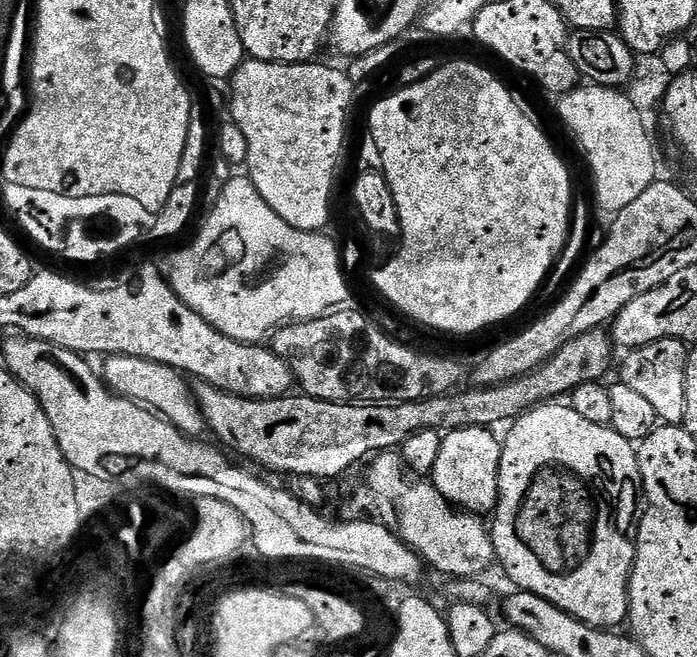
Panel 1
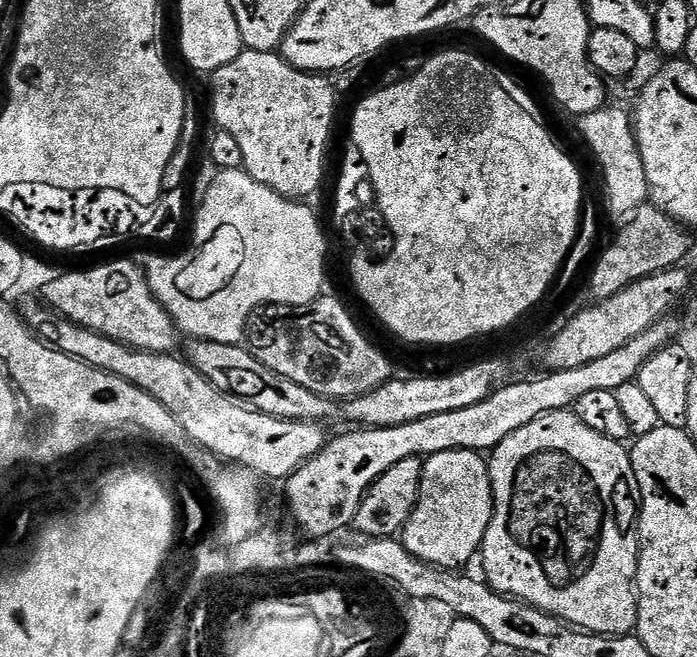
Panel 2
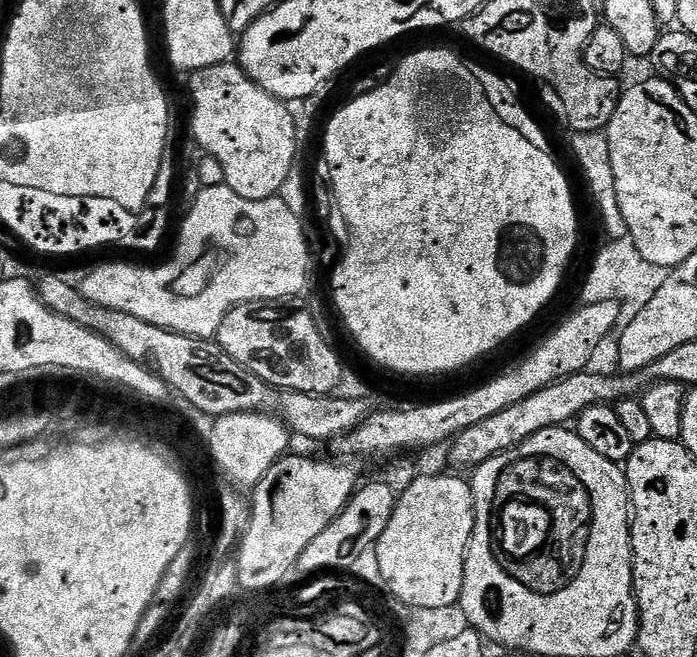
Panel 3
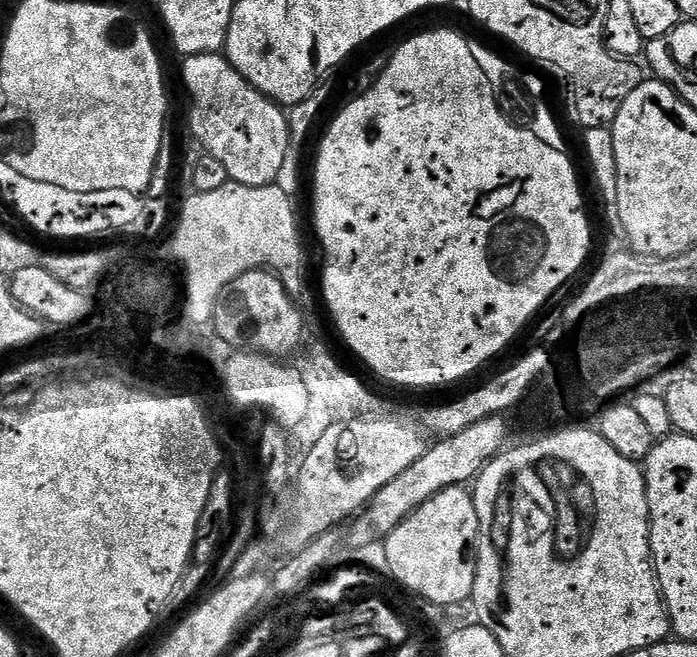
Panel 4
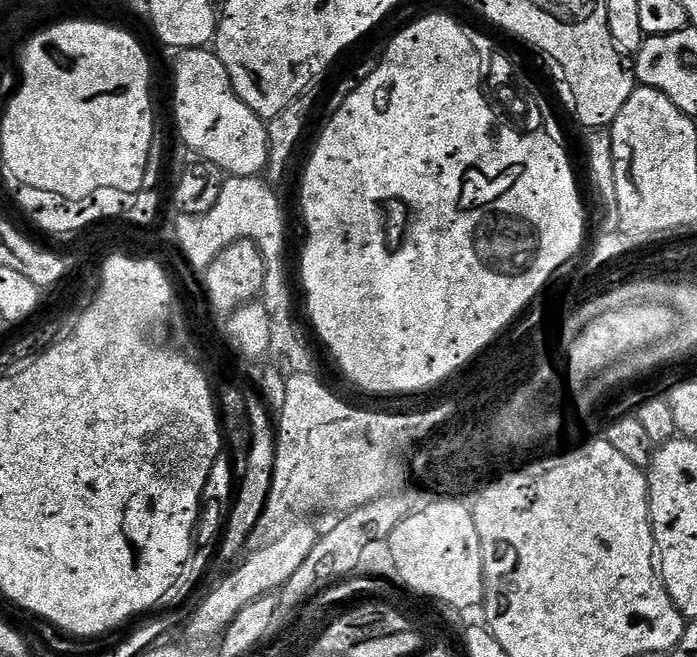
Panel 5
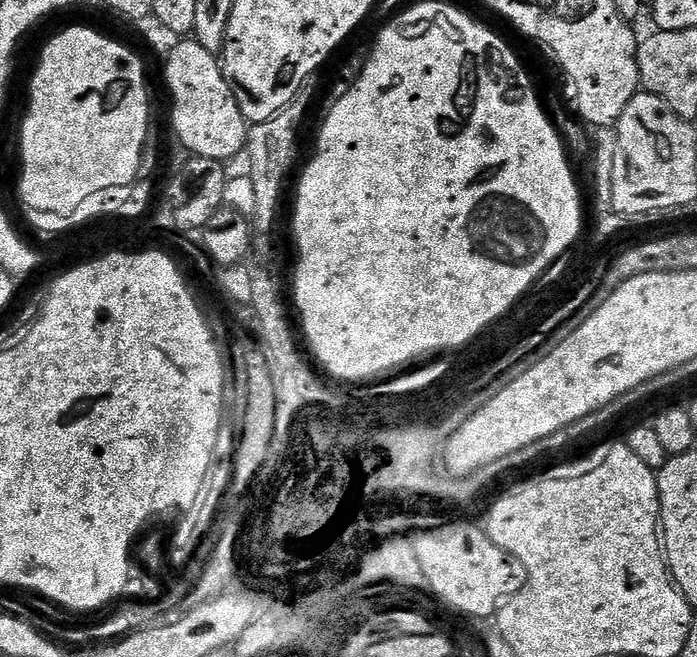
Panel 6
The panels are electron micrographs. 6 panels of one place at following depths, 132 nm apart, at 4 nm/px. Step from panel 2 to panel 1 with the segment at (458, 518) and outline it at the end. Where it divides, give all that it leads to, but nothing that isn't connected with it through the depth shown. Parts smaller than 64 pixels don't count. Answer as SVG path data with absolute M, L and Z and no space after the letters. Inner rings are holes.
M459 428L447 433L440 440L440 449L436 451L436 461L430 473L432 488L449 504L459 506L469 514L483 513L483 508L490 504L490 493L500 469L502 447L494 433L487 428Z

